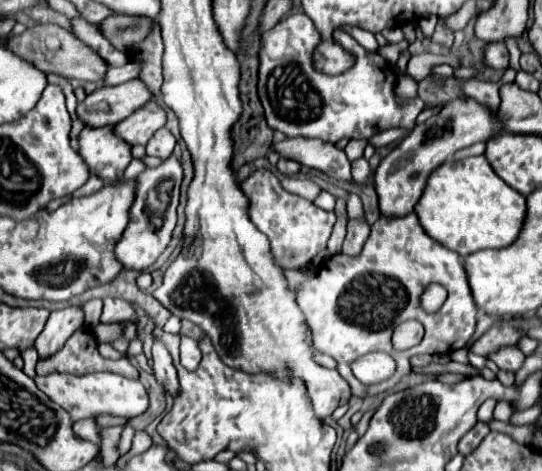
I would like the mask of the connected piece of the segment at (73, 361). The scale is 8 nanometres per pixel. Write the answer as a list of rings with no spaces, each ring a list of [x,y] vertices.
[[[88,326],[78,328],[62,350],[54,356],[40,360],[36,366],[36,374],[52,374],[52,372],[68,372],[68,374],[88,374],[88,372],[114,372],[126,378],[136,380],[136,368],[126,360],[106,360],[100,356],[96,348],[96,338],[92,336]]]

